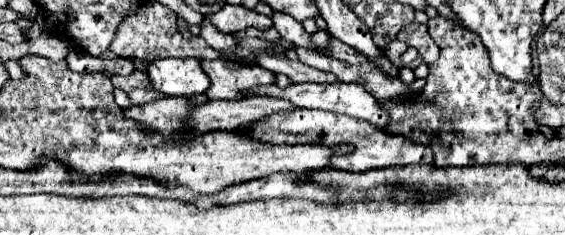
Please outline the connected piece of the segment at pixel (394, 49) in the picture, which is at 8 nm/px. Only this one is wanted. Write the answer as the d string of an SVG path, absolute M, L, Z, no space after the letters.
M394 39L394 41L390 41L390 43L384 47L384 55L386 55L394 65L404 67L404 65L402 65L402 61L400 61L400 55L402 55L406 49L408 49L408 45L406 45L406 43L402 43L402 41Z

